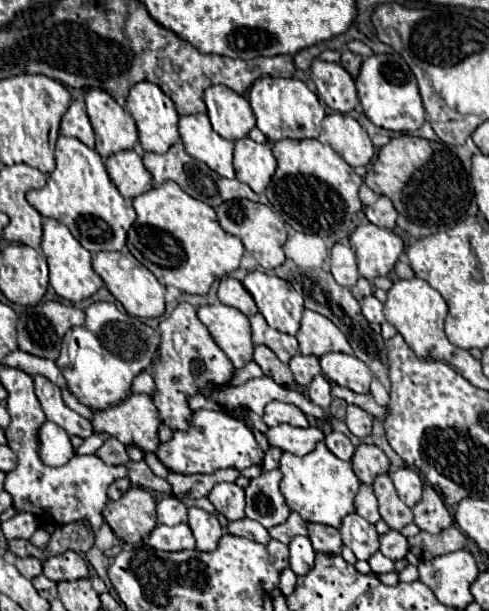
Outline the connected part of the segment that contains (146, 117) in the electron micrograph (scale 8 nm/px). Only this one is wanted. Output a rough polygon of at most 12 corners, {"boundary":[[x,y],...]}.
{"boundary":[[152,82],[130,88],[126,110],[146,152],[180,140],[174,102]]}

